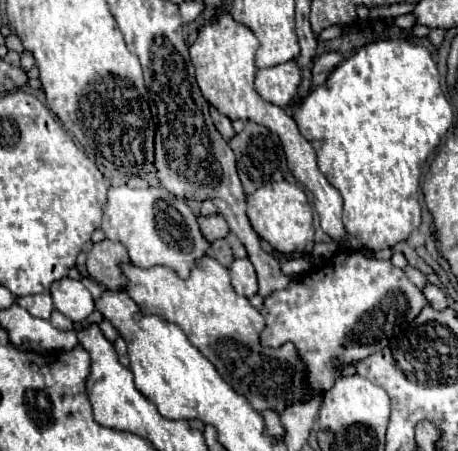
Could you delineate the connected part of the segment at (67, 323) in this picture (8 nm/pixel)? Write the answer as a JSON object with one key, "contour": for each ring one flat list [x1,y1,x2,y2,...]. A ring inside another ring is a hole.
{"contour":[[56,309,52,311,50,323,52,323,56,329,62,329,62,331,72,331,72,329,74,329,74,323,72,323,68,317,64,317,62,313,58,313]]}

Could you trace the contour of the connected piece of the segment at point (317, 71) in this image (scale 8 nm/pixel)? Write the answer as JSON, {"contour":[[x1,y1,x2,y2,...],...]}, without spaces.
{"contour":[[326,53,322,57,318,57,312,65,312,79,310,79,310,85,312,87,318,87,326,81,326,77,330,75,330,71,342,61,342,55,338,53]]}

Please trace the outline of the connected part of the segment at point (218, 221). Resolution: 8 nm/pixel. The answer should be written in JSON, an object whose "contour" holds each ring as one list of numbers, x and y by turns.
{"contour":[[212,215,212,217,198,217,198,223,200,223,200,231,202,235,210,241,210,239,220,239,220,237,226,237,230,233,224,217,220,215]]}

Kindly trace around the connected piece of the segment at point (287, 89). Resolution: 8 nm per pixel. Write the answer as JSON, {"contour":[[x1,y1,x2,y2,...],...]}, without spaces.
{"contour":[[294,61,276,65,276,67,268,67,268,69,258,69,254,85,262,99,278,107,284,107,292,101,292,97,298,91,300,69]]}

